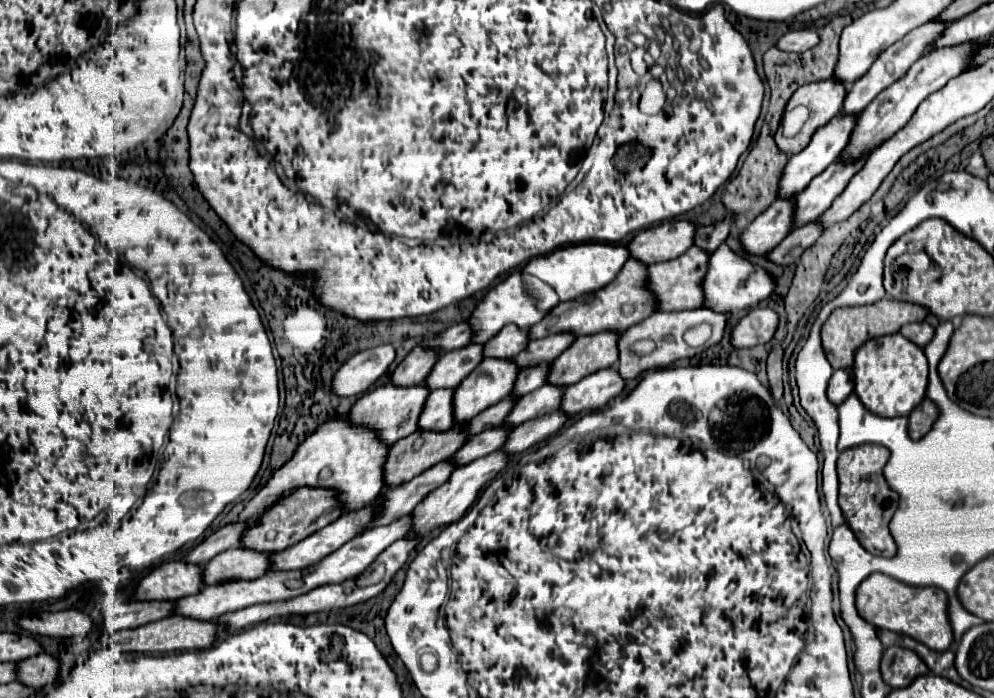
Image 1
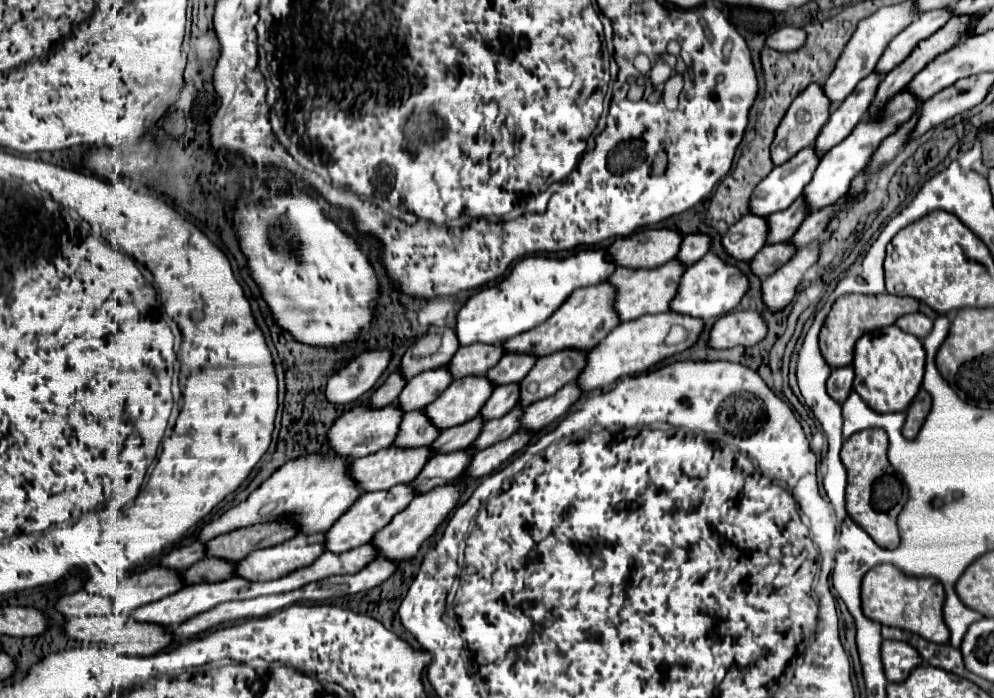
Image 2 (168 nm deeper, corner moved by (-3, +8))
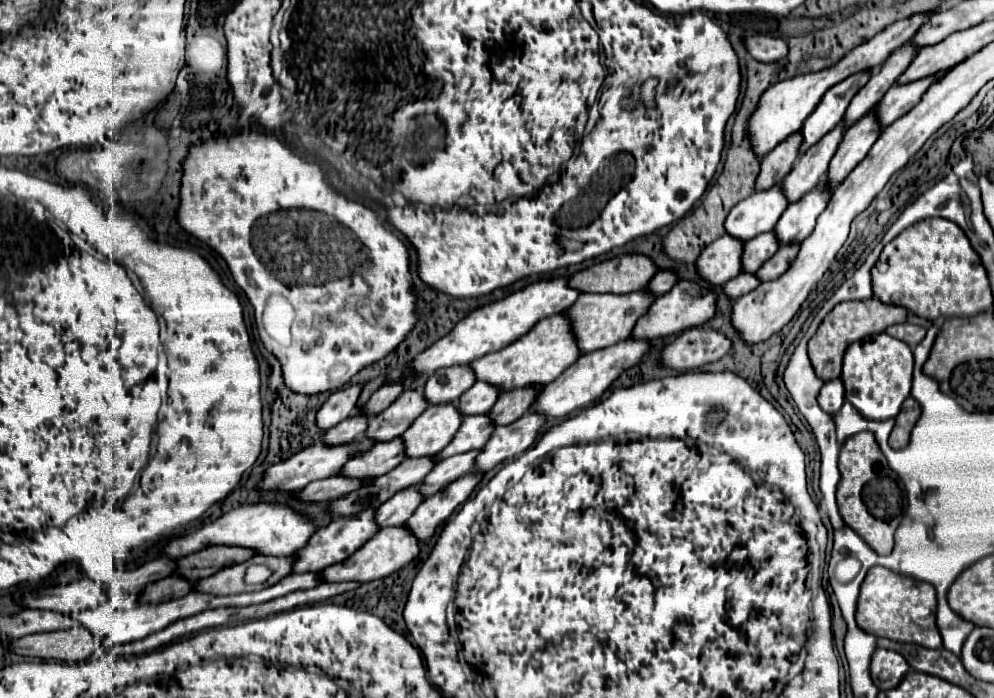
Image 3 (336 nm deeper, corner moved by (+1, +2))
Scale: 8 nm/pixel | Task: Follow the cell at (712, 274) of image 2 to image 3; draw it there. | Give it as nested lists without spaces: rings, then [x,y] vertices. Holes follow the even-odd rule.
[[[678,282],[668,294],[656,298],[652,302],[652,306],[648,308],[648,312],[640,318],[640,322],[636,322],[630,338],[636,338],[636,340],[652,340],[652,338],[664,338],[664,336],[672,336],[672,334],[680,334],[688,328],[694,328],[694,326],[700,326],[704,322],[708,322],[714,312],[716,312],[716,298],[714,294],[706,292],[706,294],[698,294],[696,298],[690,298],[688,292],[686,292],[686,286],[690,286],[688,282]]]

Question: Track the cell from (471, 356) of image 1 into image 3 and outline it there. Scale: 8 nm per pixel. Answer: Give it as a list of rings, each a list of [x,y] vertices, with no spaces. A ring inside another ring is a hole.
[[[404,390],[384,412],[368,420],[364,436],[374,442],[390,442],[398,438],[426,408],[428,404],[420,390]]]

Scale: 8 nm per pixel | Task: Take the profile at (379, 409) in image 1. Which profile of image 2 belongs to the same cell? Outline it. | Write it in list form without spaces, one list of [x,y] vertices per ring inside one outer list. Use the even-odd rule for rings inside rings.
[[[370,402],[354,406],[352,410],[344,412],[330,428],[330,432],[328,432],[330,446],[334,452],[340,452],[342,456],[348,456],[348,458],[360,458],[360,456],[374,454],[382,448],[390,448],[400,432],[402,418],[404,418],[404,410],[396,402],[392,402],[384,408],[374,408]]]

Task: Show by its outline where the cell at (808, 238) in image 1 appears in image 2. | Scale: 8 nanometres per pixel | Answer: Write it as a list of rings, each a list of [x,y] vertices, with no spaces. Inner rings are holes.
[[[778,242],[778,244],[766,244],[758,256],[750,262],[752,272],[756,276],[770,276],[774,274],[780,266],[784,266],[792,256],[796,254],[796,246],[790,242]]]

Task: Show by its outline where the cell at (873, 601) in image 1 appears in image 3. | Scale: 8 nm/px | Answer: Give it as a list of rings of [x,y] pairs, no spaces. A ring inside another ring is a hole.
[[[874,566],[868,570],[860,588],[856,608],[856,622],[864,632],[890,638],[896,642],[918,644],[924,648],[940,648],[942,638],[936,628],[934,614],[936,614],[936,592],[932,584],[892,572],[884,566]]]

